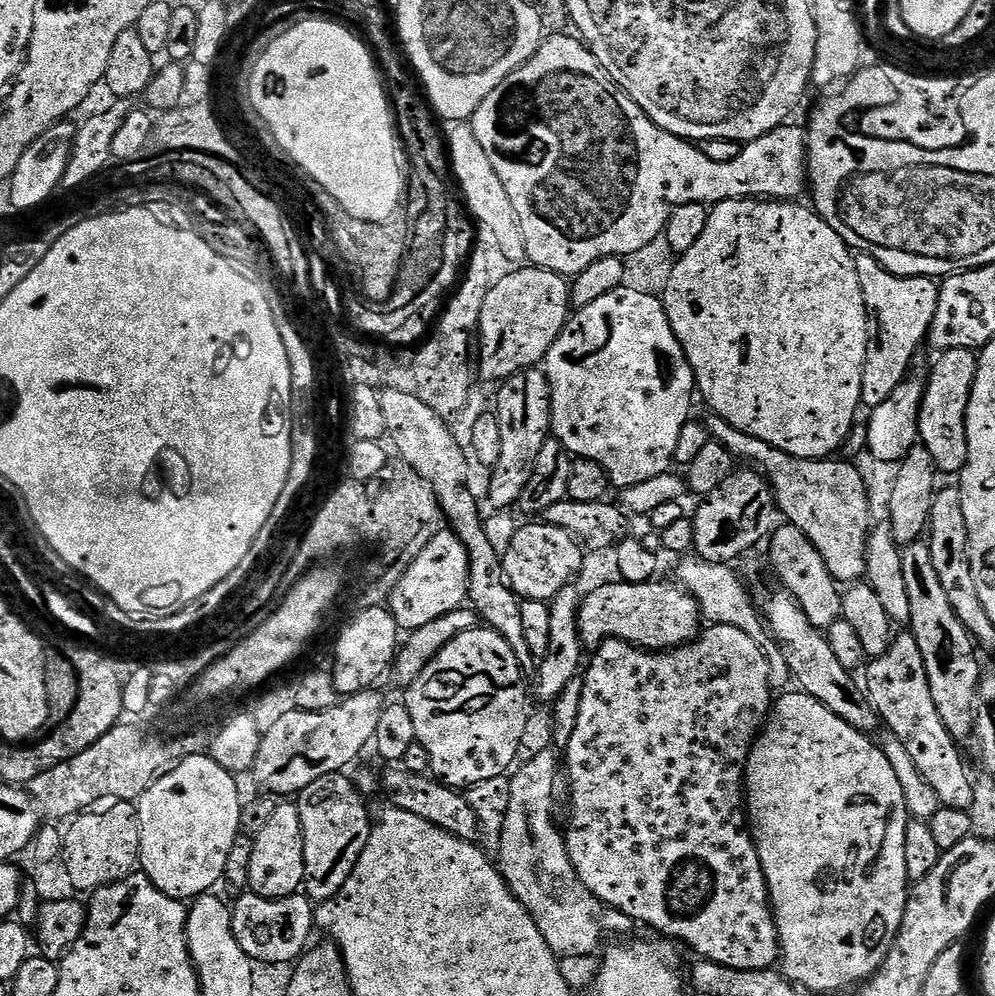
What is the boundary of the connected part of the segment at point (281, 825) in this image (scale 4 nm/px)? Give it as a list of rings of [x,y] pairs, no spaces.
[[[277,803],[270,822],[266,822],[266,826],[262,826],[260,833],[254,837],[248,888],[256,895],[271,900],[295,896],[304,887],[305,874],[302,818],[298,814],[295,803]]]

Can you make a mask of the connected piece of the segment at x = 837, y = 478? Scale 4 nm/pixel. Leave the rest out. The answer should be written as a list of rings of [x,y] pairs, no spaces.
[[[712,414],[707,417],[709,437],[715,443],[726,446],[730,454],[741,465],[757,472],[767,480],[776,497],[779,515],[787,523],[794,525],[822,554],[822,562],[826,562],[826,570],[837,582],[851,586],[865,579],[866,542],[868,533],[874,527],[872,520],[872,504],[868,501],[868,488],[864,485],[864,476],[852,464],[840,458],[826,460],[807,460],[794,458],[778,446],[770,446],[770,442],[762,442],[762,438],[754,438],[742,434],[742,430],[734,430],[730,422]]]

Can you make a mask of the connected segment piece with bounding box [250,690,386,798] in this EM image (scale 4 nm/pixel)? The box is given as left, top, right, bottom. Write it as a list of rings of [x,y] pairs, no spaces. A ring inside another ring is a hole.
[[[365,690],[321,712],[297,710],[283,715],[274,726],[262,732],[258,758],[250,776],[265,793],[276,798],[292,798],[326,774],[343,773],[344,767],[354,763],[363,754],[364,747],[372,744],[385,703],[385,697],[380,697],[376,690]]]

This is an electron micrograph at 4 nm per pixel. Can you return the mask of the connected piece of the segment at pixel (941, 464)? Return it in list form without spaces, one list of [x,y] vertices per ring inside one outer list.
[[[951,348],[948,352],[939,353],[936,365],[932,368],[932,374],[926,378],[924,398],[920,407],[920,439],[919,443],[926,450],[930,450],[930,456],[934,458],[937,473],[952,472],[959,474],[966,466],[968,457],[968,438],[966,436],[966,414],[970,394],[974,386],[976,371],[979,368],[977,353],[971,348]]]

